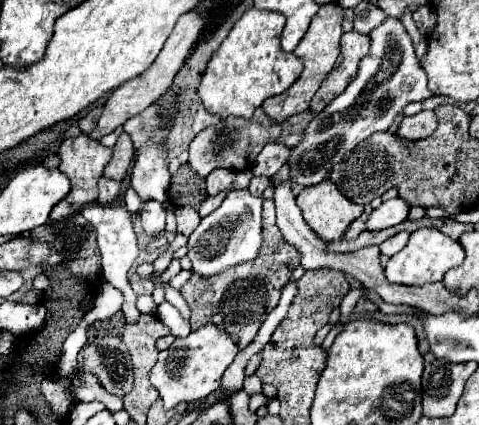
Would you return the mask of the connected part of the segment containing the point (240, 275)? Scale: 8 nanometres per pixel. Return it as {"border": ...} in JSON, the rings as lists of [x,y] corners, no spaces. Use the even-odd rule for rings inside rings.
{"border":[[[264,200],[264,210],[262,210],[262,250],[252,262],[244,262],[240,266],[228,268],[212,278],[202,280],[200,276],[192,276],[184,286],[182,286],[182,296],[188,302],[192,310],[190,326],[192,330],[198,330],[206,324],[216,324],[218,328],[226,330],[236,342],[240,350],[244,350],[254,336],[258,334],[262,322],[266,316],[276,308],[280,300],[280,290],[286,282],[290,282],[292,270],[300,264],[300,254],[298,248],[292,248],[280,234],[274,218],[274,202]]]}

